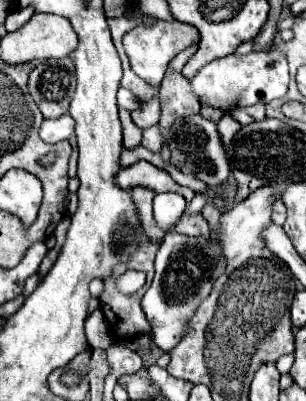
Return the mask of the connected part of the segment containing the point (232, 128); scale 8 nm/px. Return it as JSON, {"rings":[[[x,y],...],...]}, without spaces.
{"rings":[[[226,114],[220,122],[218,122],[218,132],[220,132],[220,140],[224,140],[224,144],[228,146],[232,142],[232,136],[238,132],[240,124],[236,120],[232,120],[230,114]]]}

